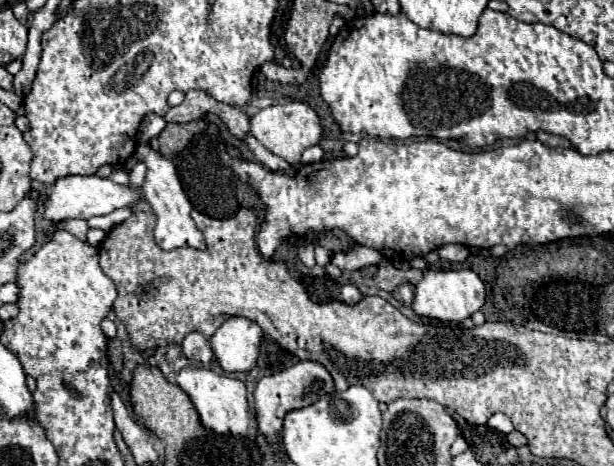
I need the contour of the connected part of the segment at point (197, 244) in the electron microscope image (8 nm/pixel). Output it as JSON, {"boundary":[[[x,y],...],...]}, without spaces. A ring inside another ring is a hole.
{"boundary":[[[137,147],[137,157],[143,159],[147,163],[147,177],[145,183],[141,187],[141,193],[145,195],[145,201],[151,205],[151,209],[155,211],[157,217],[157,225],[155,225],[155,241],[161,249],[165,251],[173,251],[179,247],[193,247],[199,251],[205,251],[205,237],[203,233],[197,229],[193,217],[191,217],[191,203],[181,187],[181,181],[177,177],[175,165],[169,159],[163,159],[157,151],[153,151],[151,147]]]}

